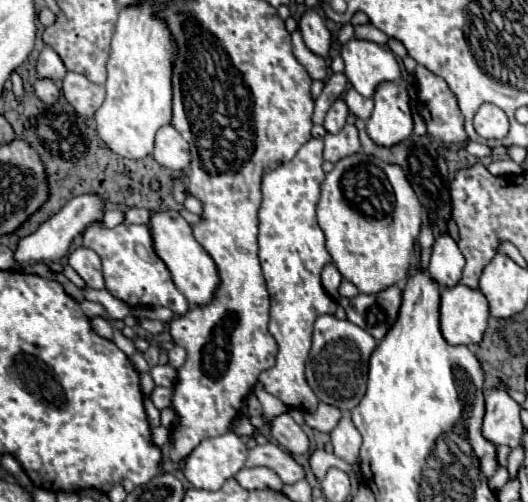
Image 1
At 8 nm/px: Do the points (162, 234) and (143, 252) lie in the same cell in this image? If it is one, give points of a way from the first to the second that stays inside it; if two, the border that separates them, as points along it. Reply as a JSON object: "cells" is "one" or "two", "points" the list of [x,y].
{"cells":"two","points":[[148,224],[156,255],[164,262],[164,265],[166,265],[170,272],[174,285],[184,294],[190,305]]}

